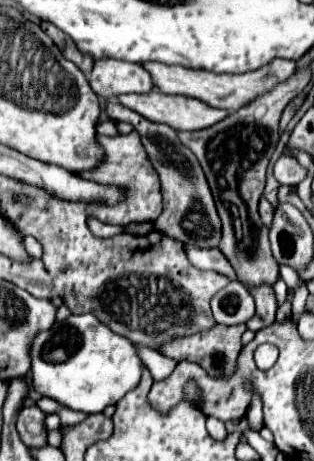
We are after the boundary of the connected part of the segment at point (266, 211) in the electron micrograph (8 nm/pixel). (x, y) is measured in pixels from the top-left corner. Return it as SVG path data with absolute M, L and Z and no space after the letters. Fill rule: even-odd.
M266 197L260 199L260 203L258 203L258 211L260 211L262 223L264 223L266 227L270 227L270 225L272 225L272 219L274 219L274 207L266 201Z

